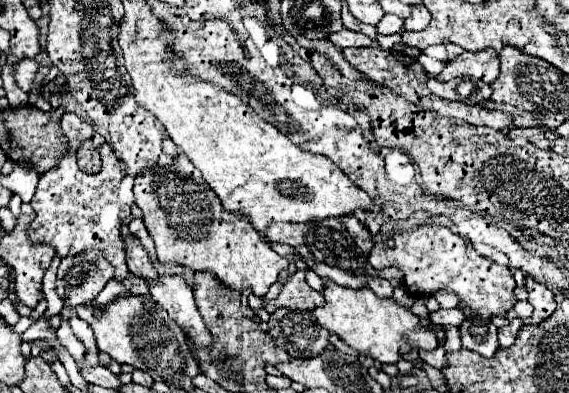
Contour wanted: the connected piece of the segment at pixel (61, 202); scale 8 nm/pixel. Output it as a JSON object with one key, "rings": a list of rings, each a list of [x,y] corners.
{"rings":[[[66,112],[60,122],[62,134],[68,138],[68,152],[60,156],[58,164],[40,176],[36,186],[36,194],[32,198],[32,208],[36,218],[28,226],[28,238],[32,244],[48,244],[54,246],[60,258],[78,256],[84,250],[96,250],[104,254],[104,258],[114,266],[114,280],[122,282],[128,276],[128,266],[124,262],[126,250],[120,238],[122,220],[130,214],[118,202],[118,184],[124,178],[124,164],[114,156],[110,148],[98,148],[104,154],[104,168],[100,174],[86,174],[76,164],[76,148],[80,142],[90,140],[92,130],[90,124],[78,118],[72,112]]]}

